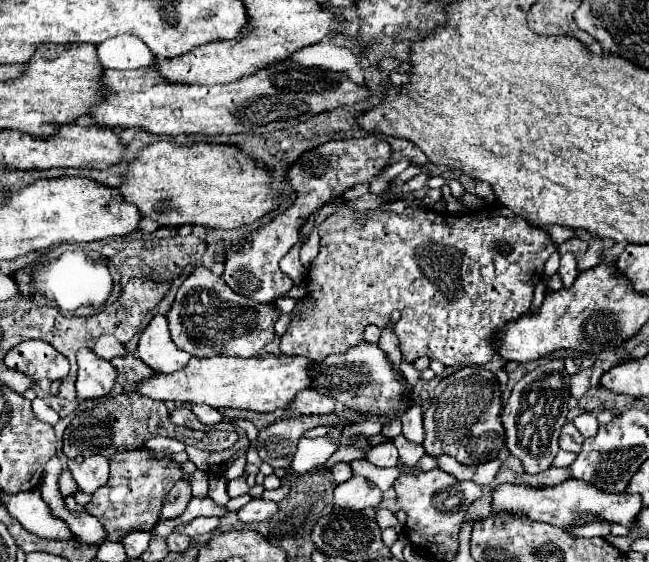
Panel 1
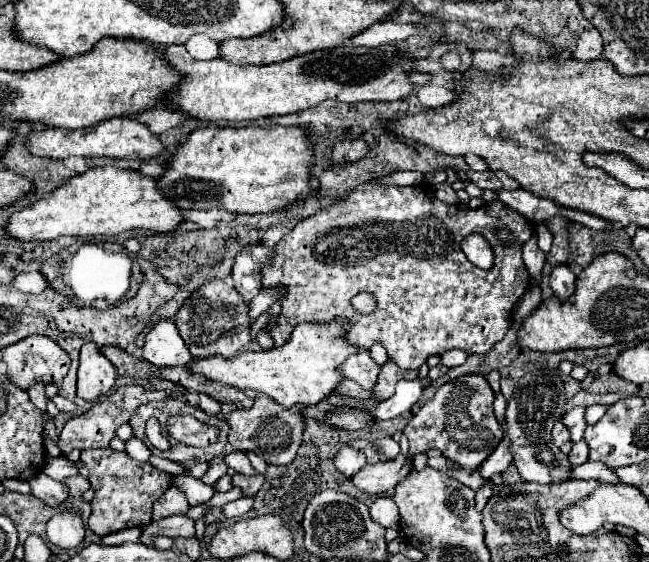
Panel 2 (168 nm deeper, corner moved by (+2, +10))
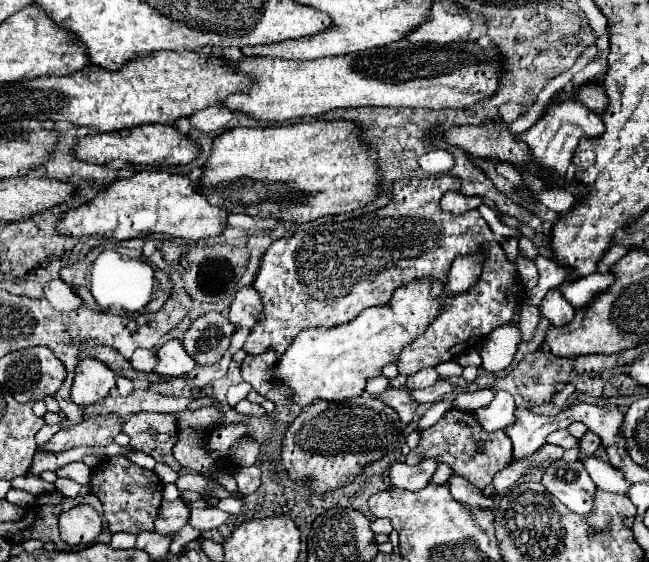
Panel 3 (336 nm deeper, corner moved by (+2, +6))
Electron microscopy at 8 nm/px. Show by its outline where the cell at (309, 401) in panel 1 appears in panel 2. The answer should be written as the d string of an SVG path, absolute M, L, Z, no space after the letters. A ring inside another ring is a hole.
M343 380L341 388L337 388L337 396L349 396L349 398L359 398L359 400L371 400L373 390L363 390L357 382L353 380Z

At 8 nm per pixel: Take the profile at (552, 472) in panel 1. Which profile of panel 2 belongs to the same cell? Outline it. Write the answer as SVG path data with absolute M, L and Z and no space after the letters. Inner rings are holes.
M585 440L573 444L573 450L569 454L569 460L573 466L579 466L579 464L585 464L589 460L589 446Z

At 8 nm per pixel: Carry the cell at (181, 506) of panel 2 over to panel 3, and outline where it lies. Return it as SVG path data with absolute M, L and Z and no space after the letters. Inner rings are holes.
M181 498L173 502L163 500L155 520L155 530L159 534L173 534L179 532L187 522L189 522L189 508Z

